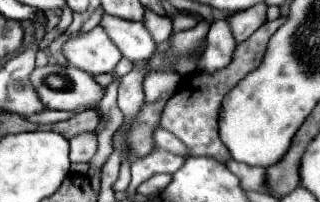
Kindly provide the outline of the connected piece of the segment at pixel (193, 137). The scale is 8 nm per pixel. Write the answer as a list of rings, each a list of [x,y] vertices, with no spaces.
[[[283,16],[275,22],[265,22],[247,42],[237,44],[237,50],[233,54],[233,62],[215,72],[215,74],[187,74],[181,78],[179,88],[175,92],[175,96],[167,102],[163,116],[161,116],[161,128],[169,130],[171,134],[175,134],[189,150],[191,156],[213,156],[219,158],[219,162],[225,162],[229,156],[229,150],[223,146],[223,142],[219,140],[217,134],[217,116],[219,116],[219,106],[223,96],[251,70],[255,70],[255,66],[259,66],[261,58],[263,58],[263,50],[271,38],[271,34],[283,24]]]

